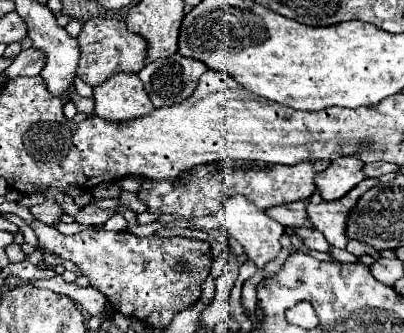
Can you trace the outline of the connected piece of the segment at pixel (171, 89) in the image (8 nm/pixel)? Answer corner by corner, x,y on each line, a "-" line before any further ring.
174,53
148,63
138,77
142,79
154,107
164,107
190,97
198,85
198,77
206,71
206,63

